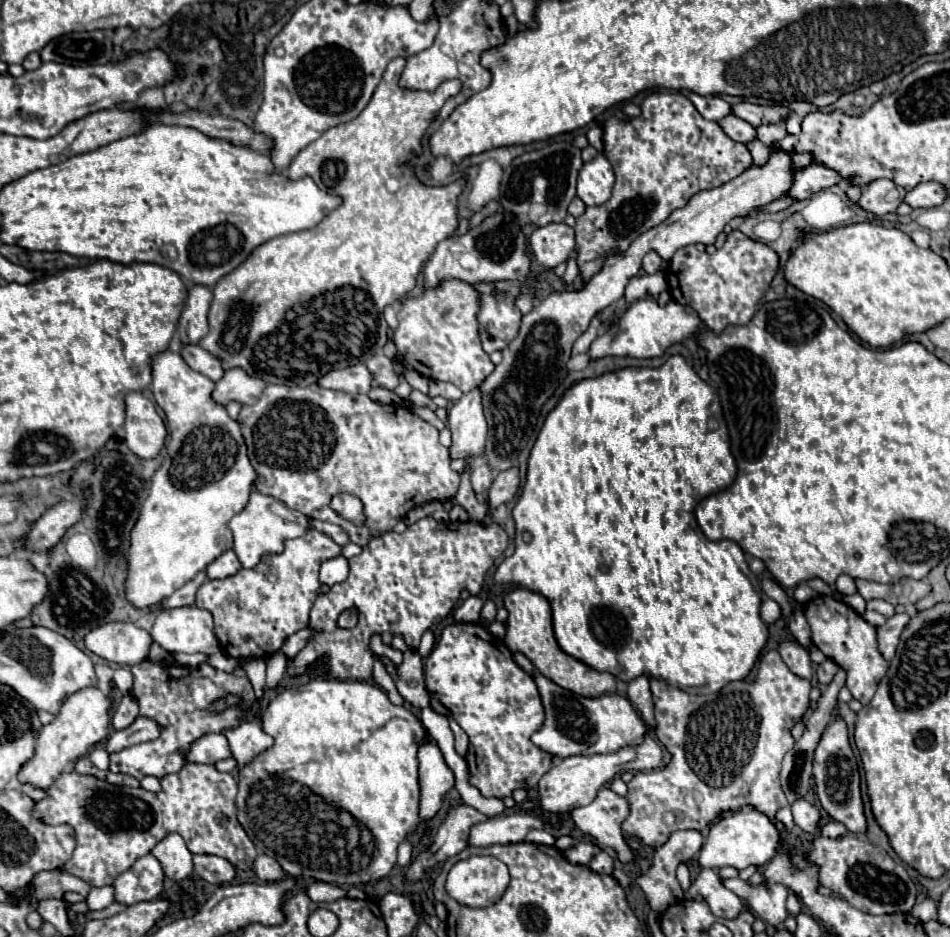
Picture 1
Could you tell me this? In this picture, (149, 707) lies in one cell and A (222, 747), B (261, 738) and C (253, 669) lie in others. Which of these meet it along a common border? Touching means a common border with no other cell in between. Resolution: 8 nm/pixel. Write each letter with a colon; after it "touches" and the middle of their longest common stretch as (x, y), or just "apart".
A: touches (199, 738)
B: touches (236, 725)
C: touches (252, 687)

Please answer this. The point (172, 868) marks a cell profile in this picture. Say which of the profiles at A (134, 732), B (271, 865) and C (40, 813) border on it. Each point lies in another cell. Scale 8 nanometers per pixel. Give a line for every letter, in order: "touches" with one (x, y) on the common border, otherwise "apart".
A: apart
B: apart
C: touches (180, 835)

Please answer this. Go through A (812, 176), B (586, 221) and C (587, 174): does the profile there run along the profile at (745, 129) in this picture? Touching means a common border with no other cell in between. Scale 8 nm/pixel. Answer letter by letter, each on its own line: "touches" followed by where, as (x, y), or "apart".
A: apart
B: touches (729, 136)
C: apart

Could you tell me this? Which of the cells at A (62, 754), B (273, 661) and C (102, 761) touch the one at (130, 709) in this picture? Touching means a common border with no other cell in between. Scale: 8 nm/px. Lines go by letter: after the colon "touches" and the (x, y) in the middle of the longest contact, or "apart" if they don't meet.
A: touches (110, 721)
B: apart
C: apart

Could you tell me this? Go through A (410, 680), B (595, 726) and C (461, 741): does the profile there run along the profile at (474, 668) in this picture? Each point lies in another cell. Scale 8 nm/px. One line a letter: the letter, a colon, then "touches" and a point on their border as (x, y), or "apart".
A: touches (425, 684)
B: touches (543, 721)
C: touches (463, 730)

